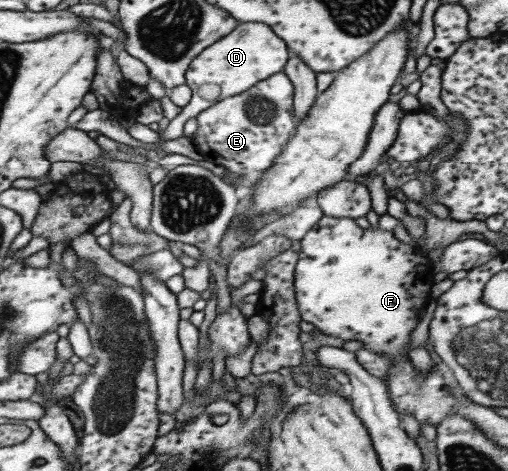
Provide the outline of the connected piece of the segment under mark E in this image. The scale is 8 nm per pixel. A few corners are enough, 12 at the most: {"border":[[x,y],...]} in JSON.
{"border":[[281,70],[195,117],[202,160],[269,168],[296,128]]}

